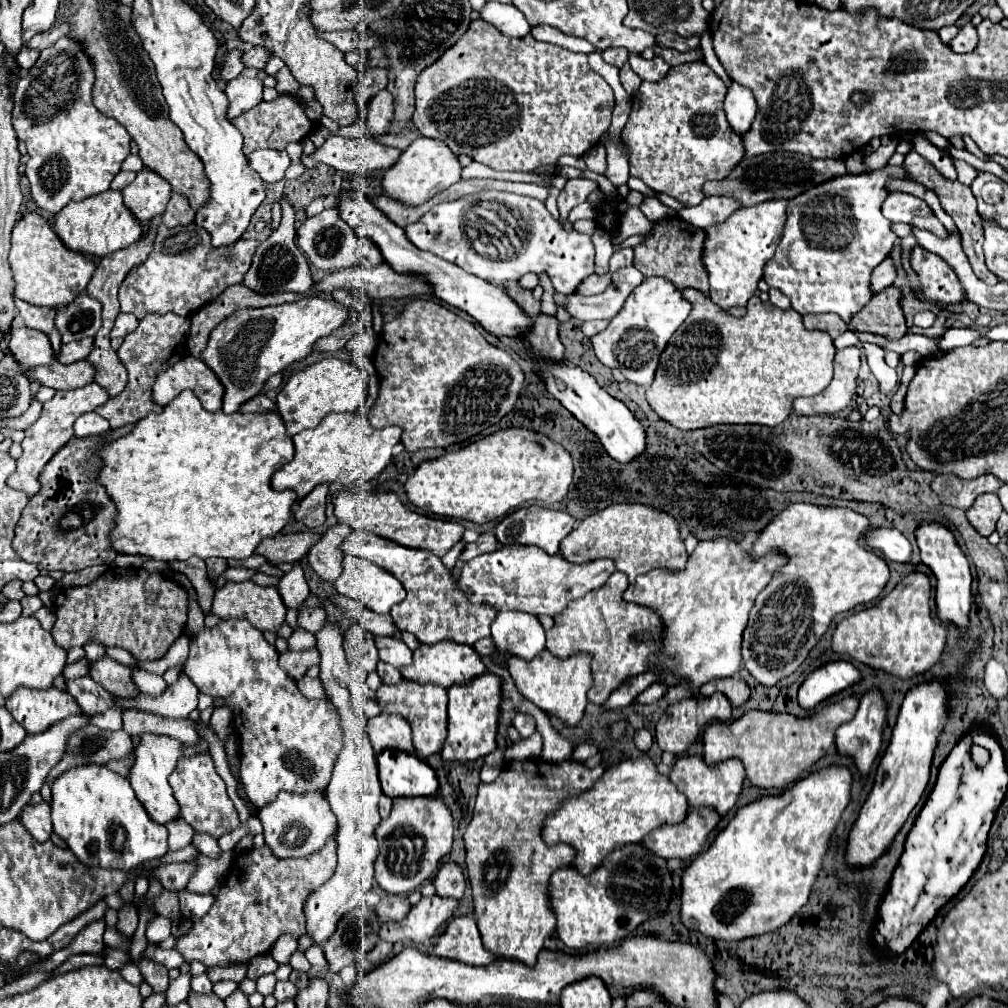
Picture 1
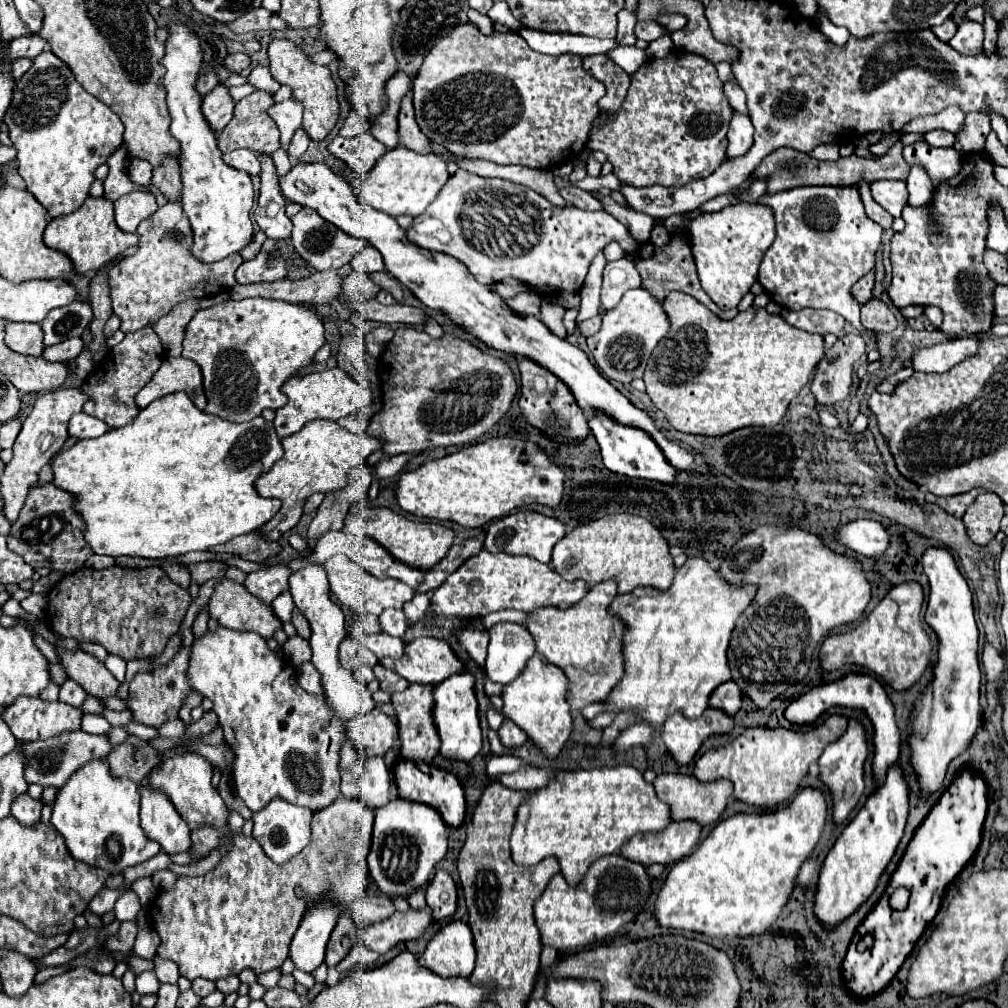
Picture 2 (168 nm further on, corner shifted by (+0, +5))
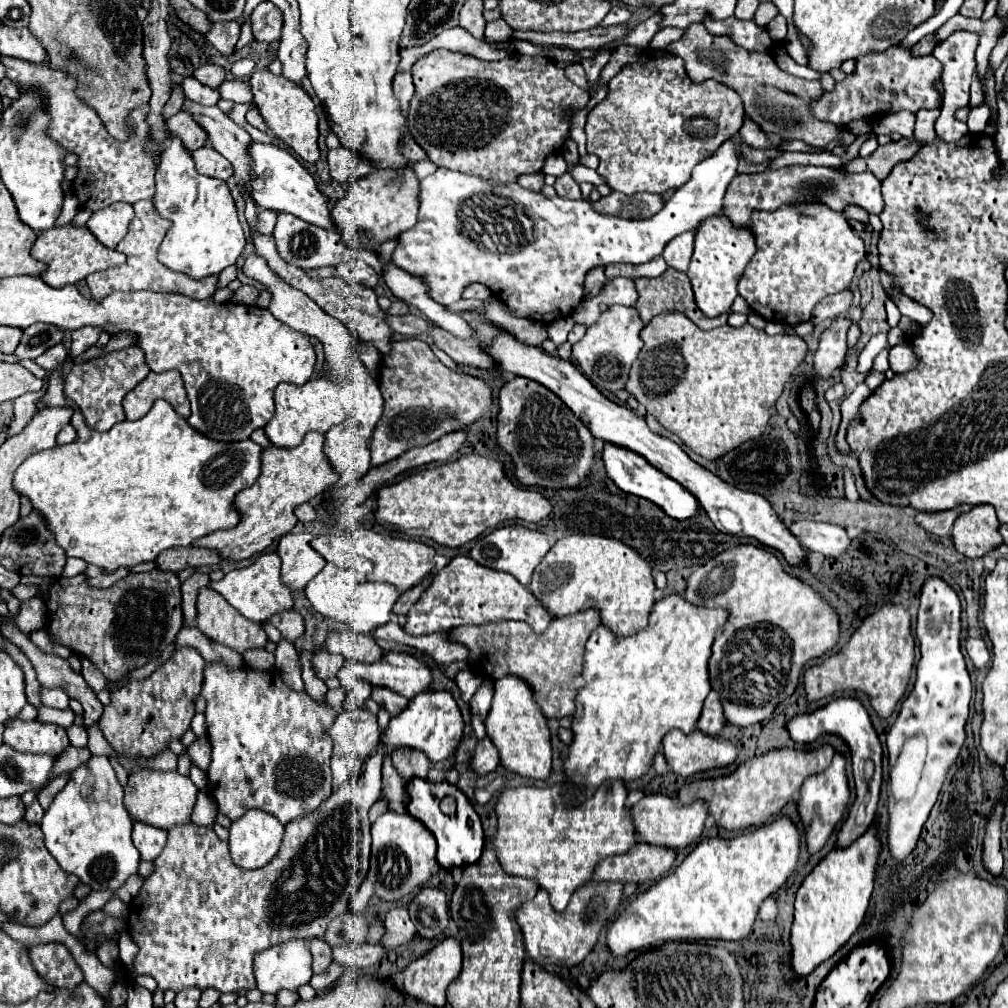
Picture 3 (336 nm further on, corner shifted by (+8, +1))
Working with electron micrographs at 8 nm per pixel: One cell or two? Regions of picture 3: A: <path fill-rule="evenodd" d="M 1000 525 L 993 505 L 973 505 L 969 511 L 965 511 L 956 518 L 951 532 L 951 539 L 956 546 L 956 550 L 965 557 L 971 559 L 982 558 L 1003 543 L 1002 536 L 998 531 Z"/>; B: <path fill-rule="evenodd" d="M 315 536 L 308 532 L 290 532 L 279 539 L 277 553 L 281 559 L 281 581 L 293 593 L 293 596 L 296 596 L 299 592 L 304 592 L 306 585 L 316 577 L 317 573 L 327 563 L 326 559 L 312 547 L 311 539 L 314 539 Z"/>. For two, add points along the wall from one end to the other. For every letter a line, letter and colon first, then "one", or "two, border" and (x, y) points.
A: one
B: one

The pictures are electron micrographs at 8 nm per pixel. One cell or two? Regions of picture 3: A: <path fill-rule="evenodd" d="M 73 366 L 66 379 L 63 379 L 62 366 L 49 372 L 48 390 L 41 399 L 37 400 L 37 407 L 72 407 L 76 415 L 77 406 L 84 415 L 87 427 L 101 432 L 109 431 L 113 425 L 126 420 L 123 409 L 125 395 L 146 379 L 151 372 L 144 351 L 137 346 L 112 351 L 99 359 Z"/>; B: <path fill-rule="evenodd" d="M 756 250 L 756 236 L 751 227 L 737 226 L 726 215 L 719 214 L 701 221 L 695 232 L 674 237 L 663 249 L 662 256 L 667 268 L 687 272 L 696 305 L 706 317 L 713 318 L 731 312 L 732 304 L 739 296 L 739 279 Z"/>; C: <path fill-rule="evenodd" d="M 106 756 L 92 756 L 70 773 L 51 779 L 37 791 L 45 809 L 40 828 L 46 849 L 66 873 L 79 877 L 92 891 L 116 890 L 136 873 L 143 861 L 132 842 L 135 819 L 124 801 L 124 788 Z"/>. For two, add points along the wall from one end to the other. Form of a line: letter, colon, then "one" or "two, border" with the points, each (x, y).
A: two, border (64, 379), (62, 386), (63, 396), (76, 405)
B: two, border (695, 232), (692, 252), (687, 271)
C: two, border (69, 773), (65, 784), (53, 797), (45, 810)

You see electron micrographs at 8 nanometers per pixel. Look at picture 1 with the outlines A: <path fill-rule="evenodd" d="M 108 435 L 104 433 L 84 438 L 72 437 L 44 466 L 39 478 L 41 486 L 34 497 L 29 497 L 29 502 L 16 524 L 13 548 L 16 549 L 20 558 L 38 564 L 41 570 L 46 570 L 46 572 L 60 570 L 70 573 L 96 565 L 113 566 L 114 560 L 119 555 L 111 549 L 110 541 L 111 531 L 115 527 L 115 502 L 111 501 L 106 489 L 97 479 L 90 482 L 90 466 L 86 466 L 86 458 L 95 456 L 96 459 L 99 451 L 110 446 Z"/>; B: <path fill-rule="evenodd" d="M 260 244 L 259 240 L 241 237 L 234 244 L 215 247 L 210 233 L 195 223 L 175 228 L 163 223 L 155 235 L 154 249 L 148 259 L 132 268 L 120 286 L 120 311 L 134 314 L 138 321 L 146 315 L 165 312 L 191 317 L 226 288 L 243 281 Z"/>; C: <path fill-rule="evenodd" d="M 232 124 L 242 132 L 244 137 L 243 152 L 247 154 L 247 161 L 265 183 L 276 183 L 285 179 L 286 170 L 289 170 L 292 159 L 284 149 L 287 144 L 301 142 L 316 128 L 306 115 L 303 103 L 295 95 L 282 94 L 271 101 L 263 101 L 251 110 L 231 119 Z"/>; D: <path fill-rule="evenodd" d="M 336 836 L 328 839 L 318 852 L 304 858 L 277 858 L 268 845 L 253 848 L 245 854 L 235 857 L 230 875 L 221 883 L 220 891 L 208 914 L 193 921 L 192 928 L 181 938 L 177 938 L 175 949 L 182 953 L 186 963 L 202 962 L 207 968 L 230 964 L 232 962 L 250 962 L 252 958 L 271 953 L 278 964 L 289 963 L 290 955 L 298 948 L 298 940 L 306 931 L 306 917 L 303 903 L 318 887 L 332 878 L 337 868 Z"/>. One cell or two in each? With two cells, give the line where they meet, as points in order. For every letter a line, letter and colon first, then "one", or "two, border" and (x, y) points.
A: one
B: one
C: two, border (283, 150), (261, 148), (247, 155)
D: two, border (297, 937), (289, 932), (283, 933), (273, 944), (270, 951)

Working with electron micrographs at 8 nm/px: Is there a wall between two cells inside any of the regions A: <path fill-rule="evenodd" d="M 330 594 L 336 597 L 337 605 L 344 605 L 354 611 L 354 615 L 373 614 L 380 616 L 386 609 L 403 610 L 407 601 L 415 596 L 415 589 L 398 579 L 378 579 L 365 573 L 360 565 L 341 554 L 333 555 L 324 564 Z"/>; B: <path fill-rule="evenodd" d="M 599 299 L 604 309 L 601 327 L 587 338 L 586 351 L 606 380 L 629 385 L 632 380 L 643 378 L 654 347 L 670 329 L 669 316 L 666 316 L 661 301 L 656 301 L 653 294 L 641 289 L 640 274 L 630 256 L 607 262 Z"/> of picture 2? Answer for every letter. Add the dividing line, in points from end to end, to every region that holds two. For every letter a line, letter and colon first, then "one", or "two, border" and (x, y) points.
A: one
B: two, border (640, 288), (628, 290), (613, 307), (604, 310)

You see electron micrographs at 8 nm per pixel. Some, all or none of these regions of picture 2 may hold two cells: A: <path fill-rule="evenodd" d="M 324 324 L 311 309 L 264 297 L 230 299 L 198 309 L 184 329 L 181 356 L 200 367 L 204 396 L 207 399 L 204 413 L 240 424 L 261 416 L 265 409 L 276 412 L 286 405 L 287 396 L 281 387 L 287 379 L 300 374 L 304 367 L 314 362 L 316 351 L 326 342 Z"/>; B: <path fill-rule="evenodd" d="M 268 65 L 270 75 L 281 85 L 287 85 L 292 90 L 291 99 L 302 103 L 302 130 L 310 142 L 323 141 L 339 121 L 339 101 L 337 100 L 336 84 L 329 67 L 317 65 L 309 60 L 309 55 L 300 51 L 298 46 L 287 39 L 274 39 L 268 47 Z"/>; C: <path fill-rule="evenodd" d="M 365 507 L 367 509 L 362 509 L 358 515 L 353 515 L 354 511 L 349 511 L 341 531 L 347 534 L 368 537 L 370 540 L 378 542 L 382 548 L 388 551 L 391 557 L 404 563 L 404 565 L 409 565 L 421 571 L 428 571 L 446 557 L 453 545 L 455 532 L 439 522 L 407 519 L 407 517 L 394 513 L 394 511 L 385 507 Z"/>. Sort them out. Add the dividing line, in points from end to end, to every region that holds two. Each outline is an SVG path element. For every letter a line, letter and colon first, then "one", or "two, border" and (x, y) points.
A: one
B: one
C: one

